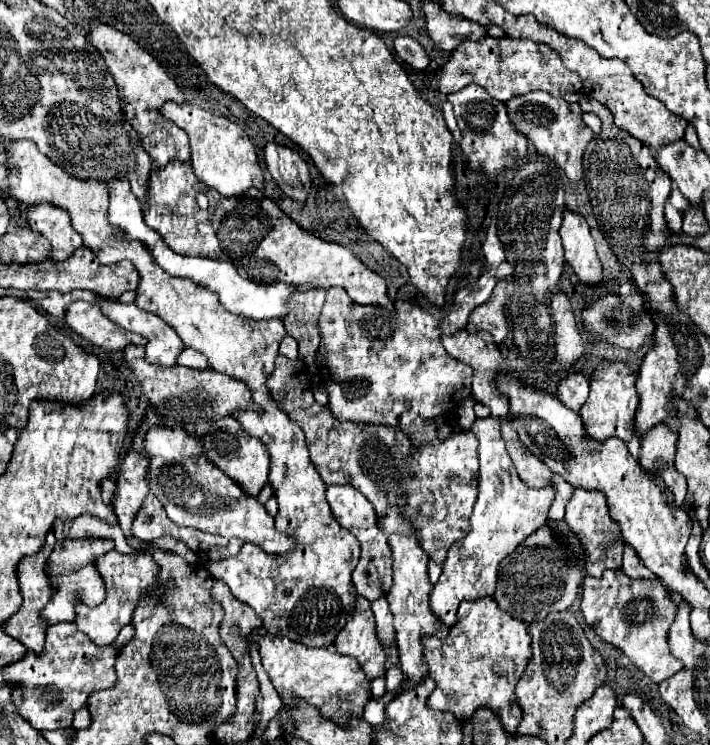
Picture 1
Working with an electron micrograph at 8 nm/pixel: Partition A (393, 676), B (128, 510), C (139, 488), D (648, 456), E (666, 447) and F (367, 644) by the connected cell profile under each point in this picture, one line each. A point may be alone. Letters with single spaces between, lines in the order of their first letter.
A
B C
D E
F

